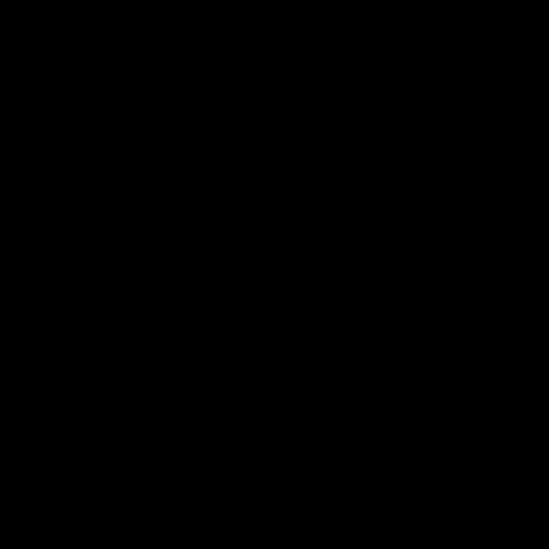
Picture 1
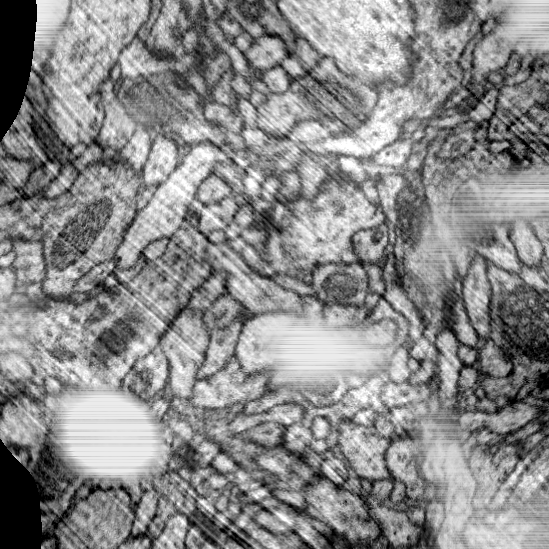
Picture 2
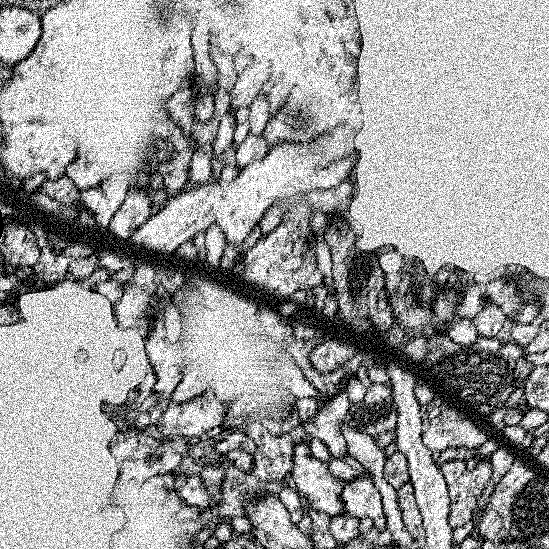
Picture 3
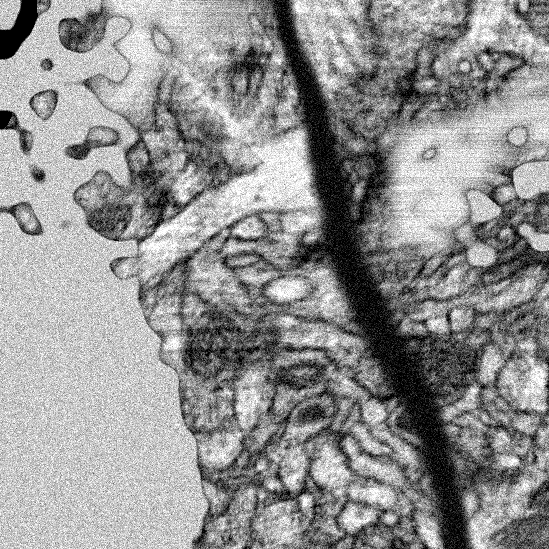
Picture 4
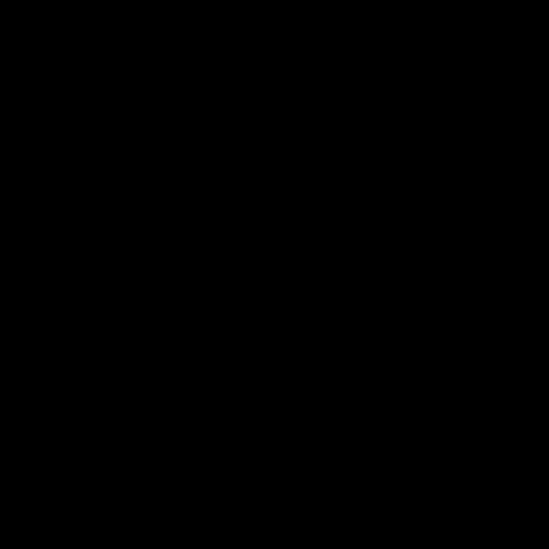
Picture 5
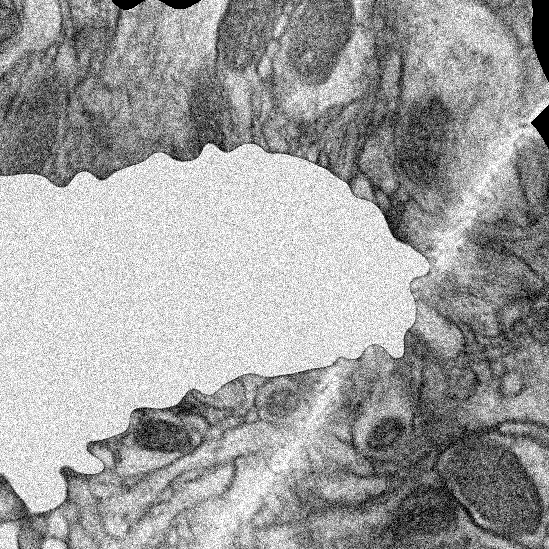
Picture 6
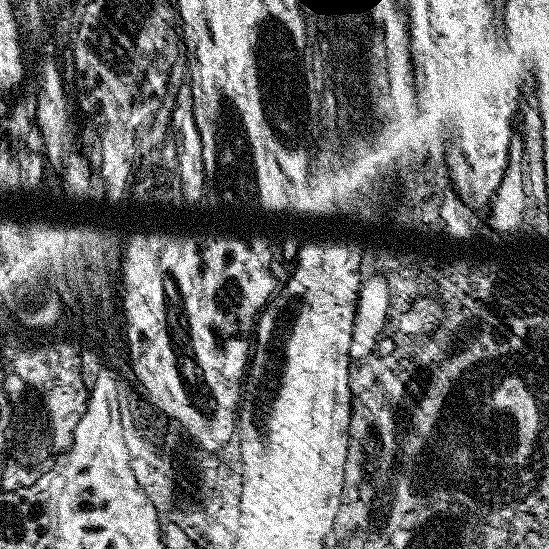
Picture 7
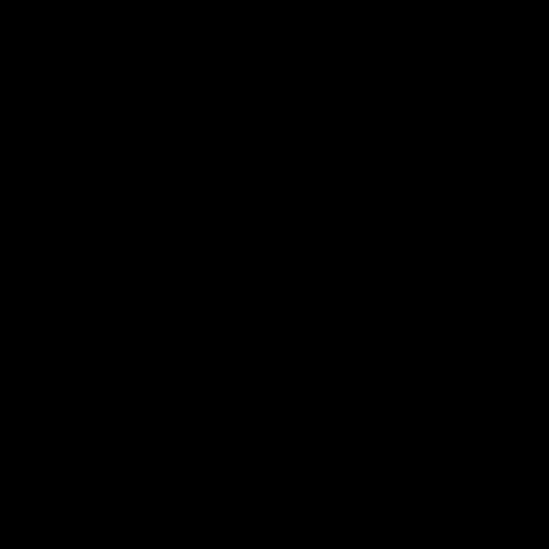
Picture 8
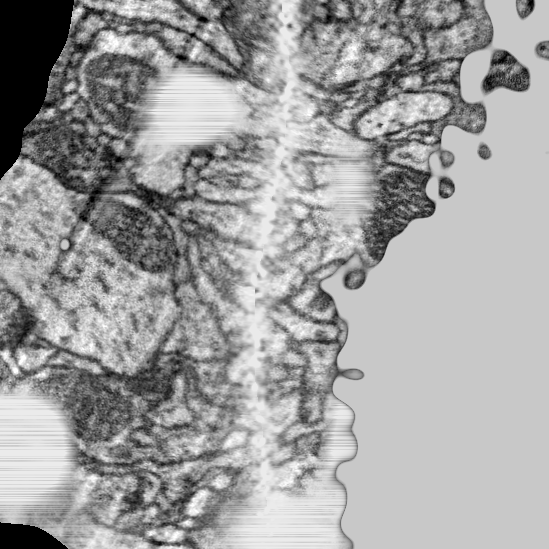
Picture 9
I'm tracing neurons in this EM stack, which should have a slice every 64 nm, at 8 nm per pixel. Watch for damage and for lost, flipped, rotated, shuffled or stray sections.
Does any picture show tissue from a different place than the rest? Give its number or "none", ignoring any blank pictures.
7

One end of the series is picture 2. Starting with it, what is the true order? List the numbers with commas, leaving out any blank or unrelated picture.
2, 3, 4, 6, 9

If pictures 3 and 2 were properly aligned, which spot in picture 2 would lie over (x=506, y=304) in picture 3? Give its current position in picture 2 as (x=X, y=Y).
(x=546, y=244)

